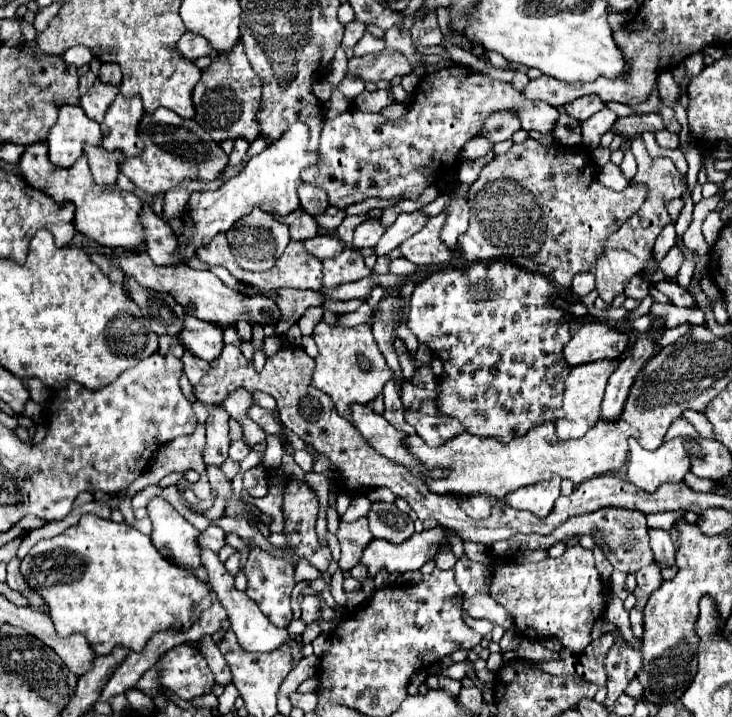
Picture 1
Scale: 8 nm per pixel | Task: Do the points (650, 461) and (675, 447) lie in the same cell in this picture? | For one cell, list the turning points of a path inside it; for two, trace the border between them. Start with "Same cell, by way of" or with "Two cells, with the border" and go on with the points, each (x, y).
Same cell, by way of (667, 465)

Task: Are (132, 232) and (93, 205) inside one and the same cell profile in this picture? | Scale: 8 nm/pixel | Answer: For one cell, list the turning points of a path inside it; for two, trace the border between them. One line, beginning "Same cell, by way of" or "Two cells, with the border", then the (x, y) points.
Same cell, by way of (108, 232)

